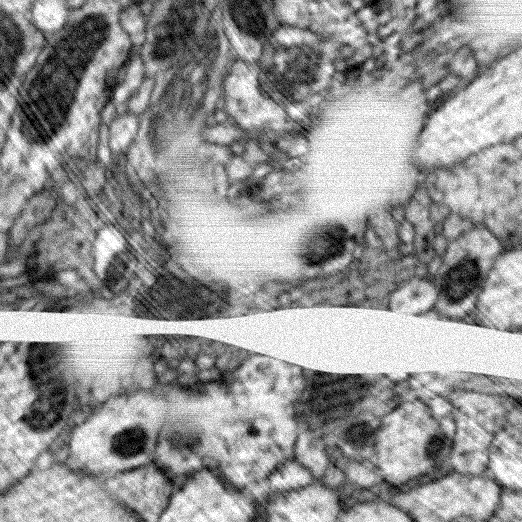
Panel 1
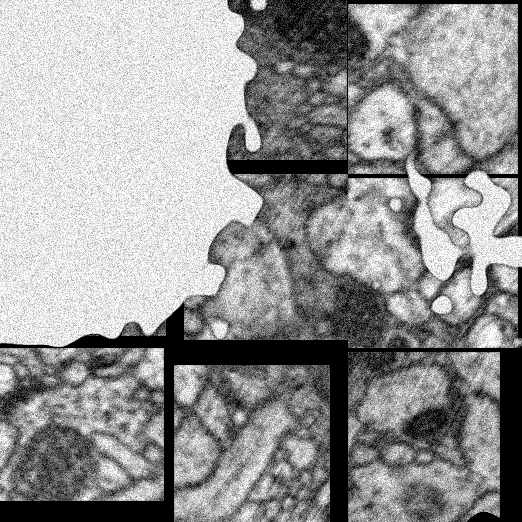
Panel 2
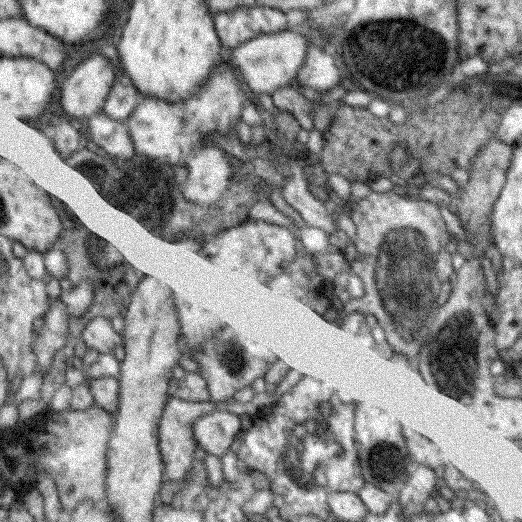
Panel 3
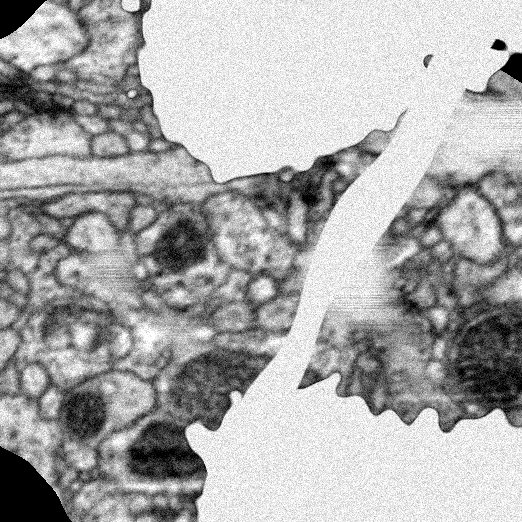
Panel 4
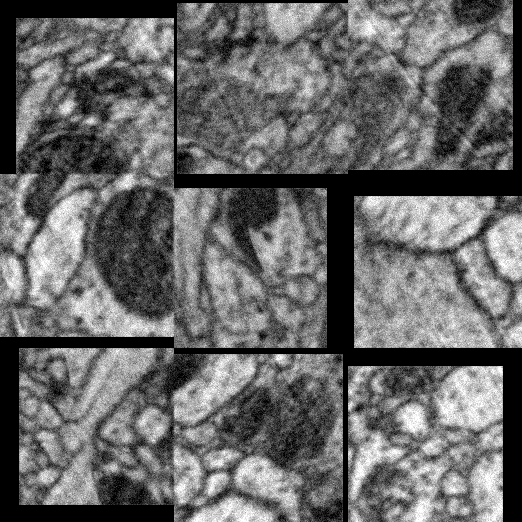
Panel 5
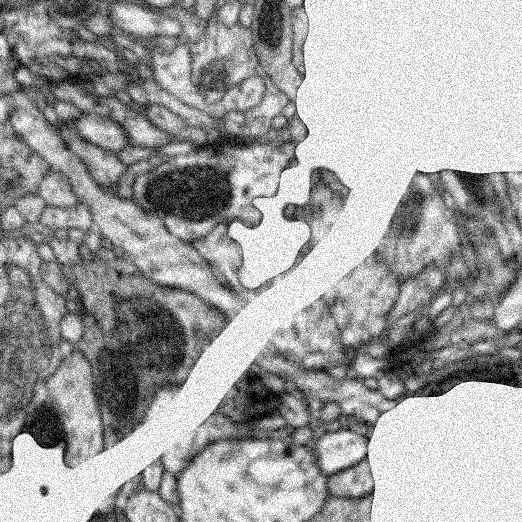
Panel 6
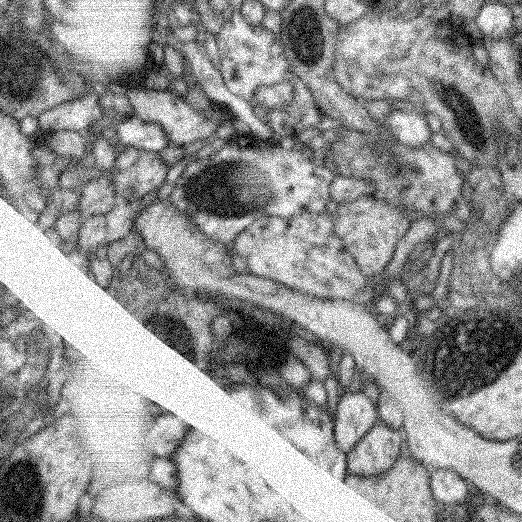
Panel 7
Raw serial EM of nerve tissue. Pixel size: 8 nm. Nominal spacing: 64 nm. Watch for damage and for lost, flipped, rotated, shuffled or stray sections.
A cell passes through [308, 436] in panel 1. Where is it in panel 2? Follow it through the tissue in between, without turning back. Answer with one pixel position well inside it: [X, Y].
[411, 306]

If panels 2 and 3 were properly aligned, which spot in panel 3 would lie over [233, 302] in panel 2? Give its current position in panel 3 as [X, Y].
[200, 330]

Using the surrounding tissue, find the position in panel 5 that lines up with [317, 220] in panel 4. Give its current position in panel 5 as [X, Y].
[51, 25]

